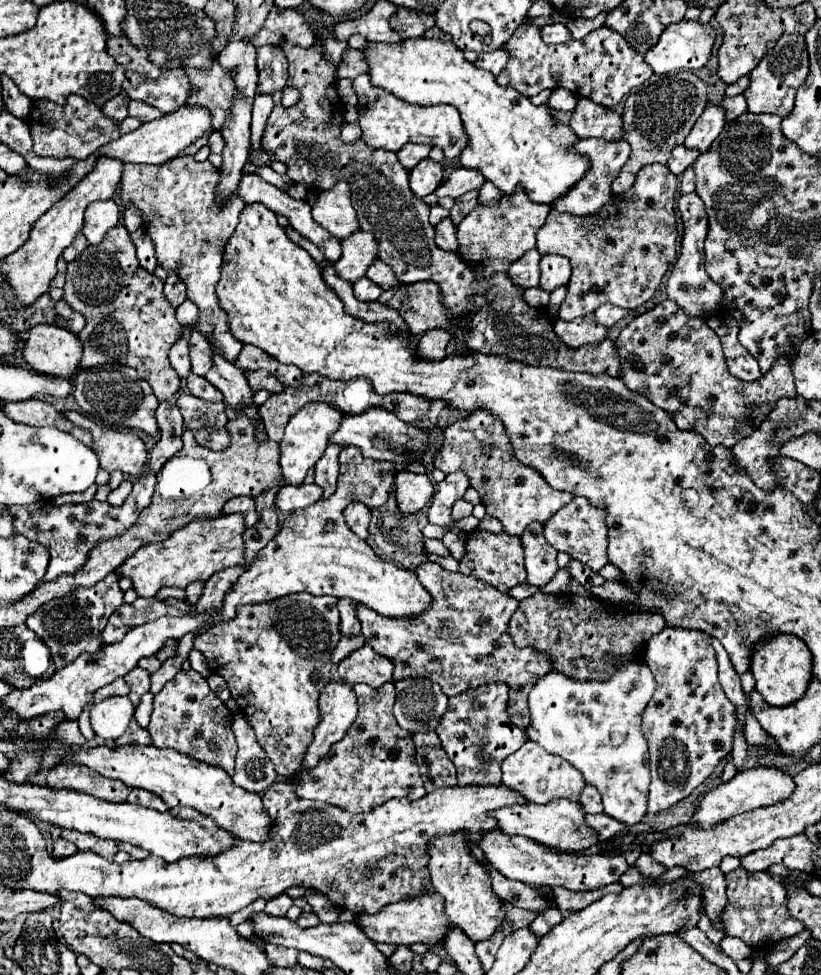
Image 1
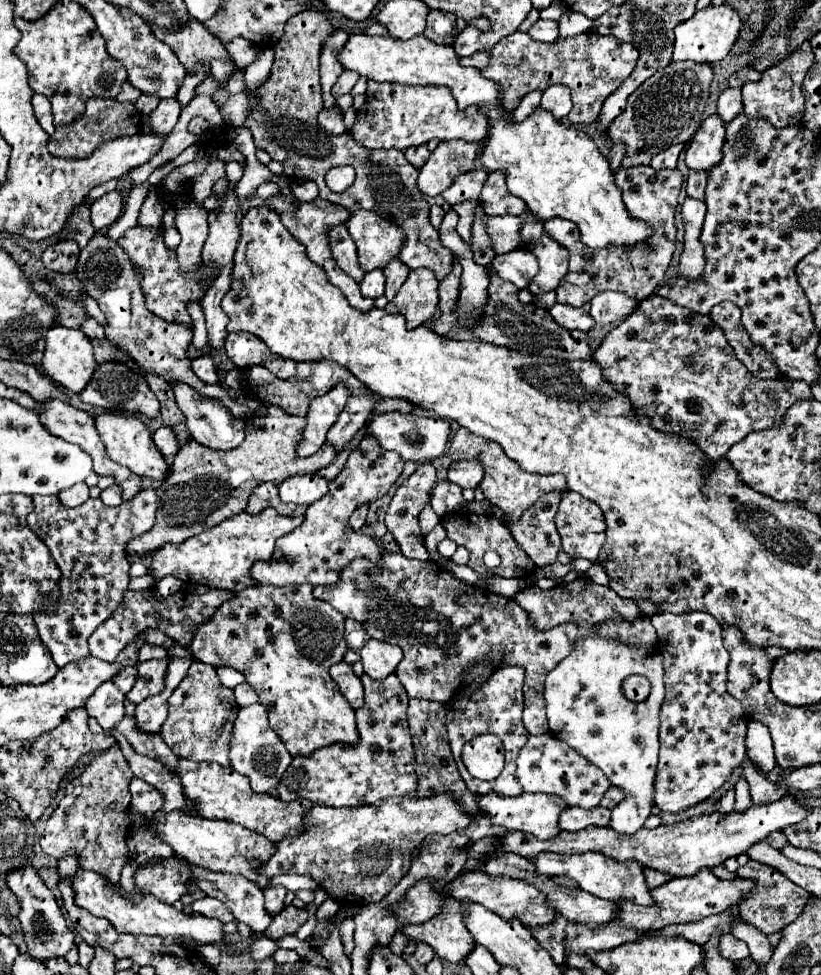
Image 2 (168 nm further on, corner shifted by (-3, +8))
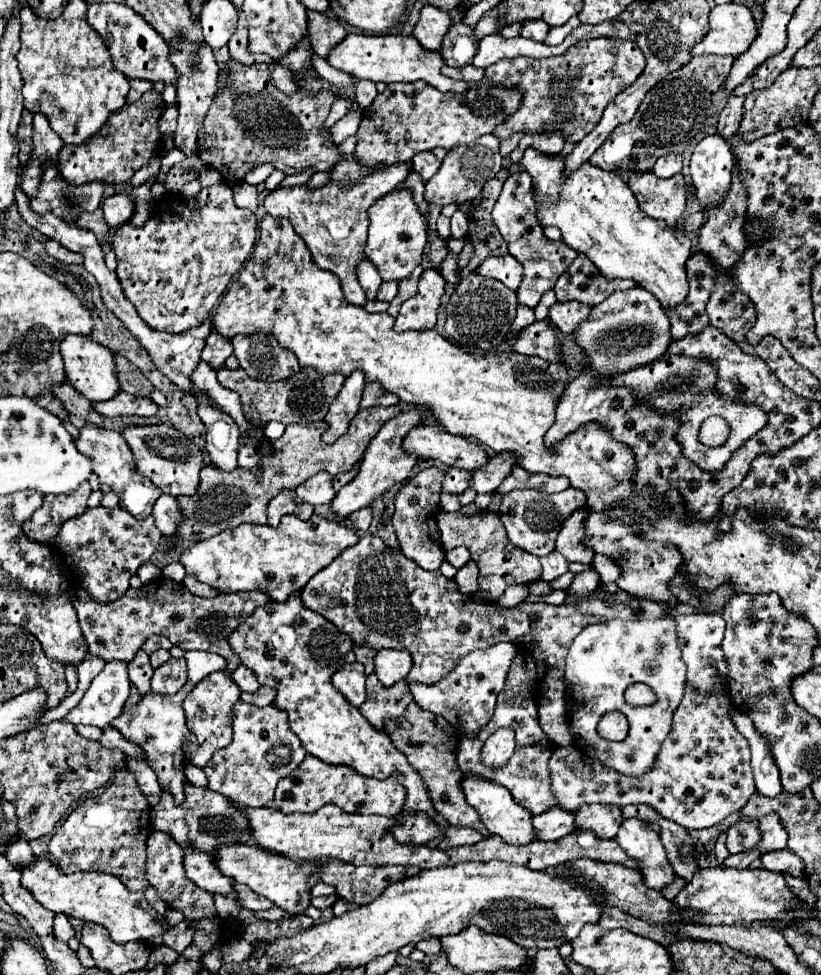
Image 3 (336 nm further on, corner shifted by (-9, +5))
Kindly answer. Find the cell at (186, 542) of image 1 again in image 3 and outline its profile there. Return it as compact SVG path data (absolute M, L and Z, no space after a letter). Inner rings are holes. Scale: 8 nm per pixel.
M313 514L307 522L297 516L285 516L281 518L279 528L237 526L237 530L225 530L209 540L197 542L181 554L179 562L189 576L195 576L221 592L261 590L277 602L285 602L293 590L301 590L317 570L329 566L329 562L333 562L347 546L355 546L357 542L359 536L355 530L323 516Z

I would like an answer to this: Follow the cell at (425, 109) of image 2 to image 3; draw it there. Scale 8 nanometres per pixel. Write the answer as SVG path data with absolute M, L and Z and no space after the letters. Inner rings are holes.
M421 80L389 84L363 112L361 126L355 134L357 146L353 156L363 166L377 166L409 162L415 154L437 146L451 150L455 144L471 144L509 120L521 106L521 98L523 92L519 88L509 90L489 80L471 86L463 96L457 96L457 100L447 100L445 94Z

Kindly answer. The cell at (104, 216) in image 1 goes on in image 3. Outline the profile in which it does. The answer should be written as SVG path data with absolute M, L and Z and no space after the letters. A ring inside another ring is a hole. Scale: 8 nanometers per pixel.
M115 194L115 196L111 196L103 202L103 212L105 212L107 224L111 228L115 228L115 226L121 226L121 224L131 220L131 216L135 212L135 206L127 196Z

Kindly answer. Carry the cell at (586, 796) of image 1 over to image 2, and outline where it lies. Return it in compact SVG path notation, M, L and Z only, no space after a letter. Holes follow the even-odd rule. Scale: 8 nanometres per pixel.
M613 785L613 787L609 787L609 791L605 791L605 795L603 795L603 799L601 799L599 805L607 807L607 809L613 809L621 799L623 799L623 791Z

